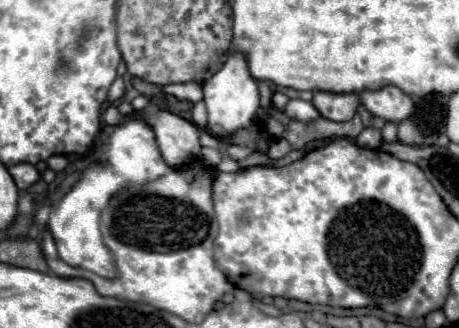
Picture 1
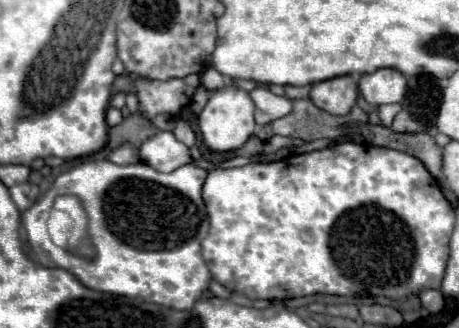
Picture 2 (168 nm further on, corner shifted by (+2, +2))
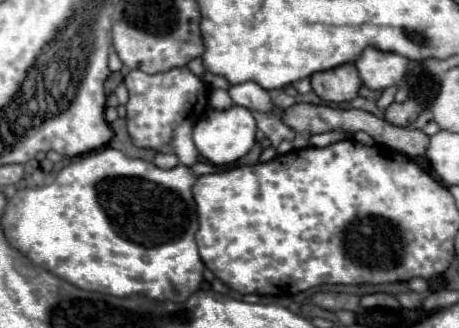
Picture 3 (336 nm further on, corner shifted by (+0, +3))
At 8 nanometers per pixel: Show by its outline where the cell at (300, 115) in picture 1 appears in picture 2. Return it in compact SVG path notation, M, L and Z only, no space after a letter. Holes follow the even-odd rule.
M264 86L254 88L250 92L250 96L256 106L256 124L260 124L260 126L266 126L292 112L292 100L288 100L286 96L276 96Z

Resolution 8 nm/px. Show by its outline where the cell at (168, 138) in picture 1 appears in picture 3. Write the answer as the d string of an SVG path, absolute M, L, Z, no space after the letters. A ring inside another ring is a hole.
M156 153L154 165L158 165L160 169L172 169L178 165L178 157L174 157L172 153Z

